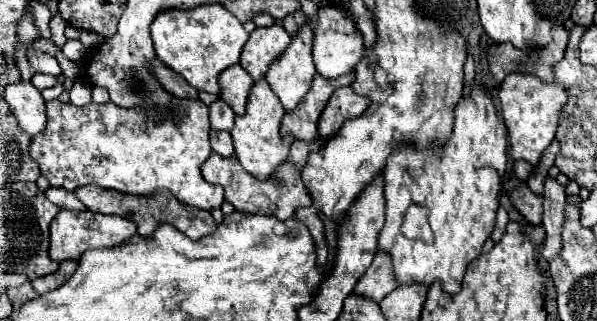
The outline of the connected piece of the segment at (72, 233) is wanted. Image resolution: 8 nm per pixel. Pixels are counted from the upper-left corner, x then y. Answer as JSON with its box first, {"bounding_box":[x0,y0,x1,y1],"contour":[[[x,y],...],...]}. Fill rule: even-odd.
{"bounding_box":[50,211,136,263],"contour":[[[60,211],[50,225],[50,259],[58,263],[66,259],[78,259],[86,249],[114,247],[130,239],[134,233],[136,233],[136,223],[120,215],[94,215],[90,211],[82,211],[82,213]],[[90,215],[92,219],[88,219]]]}

